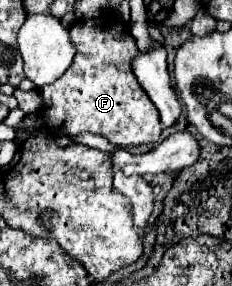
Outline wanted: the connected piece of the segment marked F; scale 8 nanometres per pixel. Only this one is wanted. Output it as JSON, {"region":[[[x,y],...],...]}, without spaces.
{"region":[[[91,18],[91,20],[79,20],[69,30],[71,40],[77,48],[73,64],[67,68],[67,72],[55,82],[45,88],[41,88],[41,98],[45,102],[43,118],[51,132],[55,134],[67,134],[77,136],[81,132],[93,132],[105,136],[109,142],[129,148],[129,146],[152,145],[159,142],[163,128],[161,127],[159,112],[155,104],[145,96],[145,90],[137,84],[137,78],[133,76],[133,56],[137,56],[135,40],[129,32],[129,26],[115,20],[103,20],[103,18]]]}

